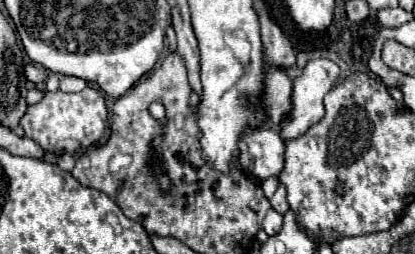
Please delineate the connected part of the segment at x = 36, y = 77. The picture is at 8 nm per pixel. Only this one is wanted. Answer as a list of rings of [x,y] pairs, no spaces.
[[[29,63],[29,65],[25,65],[25,77],[27,77],[27,81],[39,85],[39,83],[43,83],[47,79],[47,71],[41,65]]]

